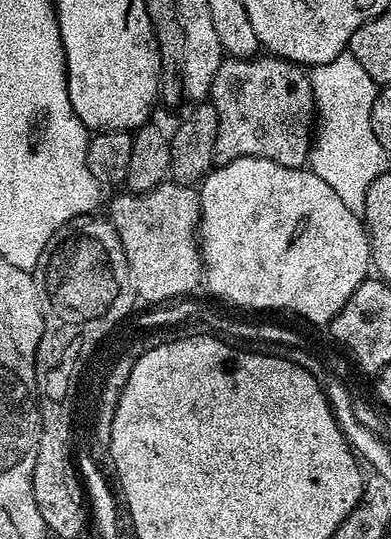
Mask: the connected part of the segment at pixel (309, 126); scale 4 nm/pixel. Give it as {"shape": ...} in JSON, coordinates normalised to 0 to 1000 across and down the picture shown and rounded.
{"shape":[[[668,100],[632,111],[568,109],[535,169],[560,212],[547,306],[624,289],[708,297],[714,308],[777,312],[806,258],[806,195],[783,128],[744,111]]]}

